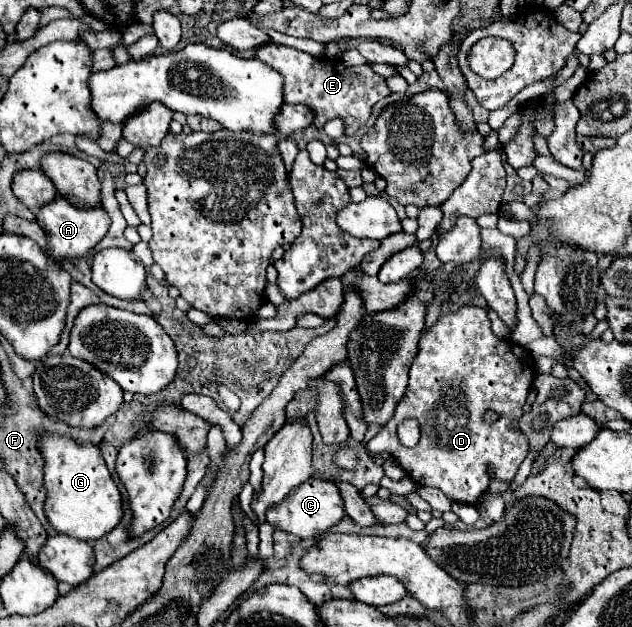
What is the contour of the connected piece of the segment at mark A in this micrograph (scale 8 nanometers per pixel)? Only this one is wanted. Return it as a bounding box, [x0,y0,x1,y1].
[37,195,109,259]

